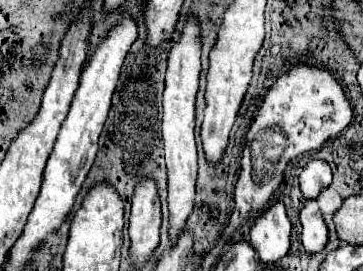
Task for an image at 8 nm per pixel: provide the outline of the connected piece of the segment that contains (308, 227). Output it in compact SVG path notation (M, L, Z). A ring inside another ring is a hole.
M306 201L300 209L300 223L302 223L302 247L308 253L318 253L328 243L328 229L322 219L322 213L318 209L318 203Z

